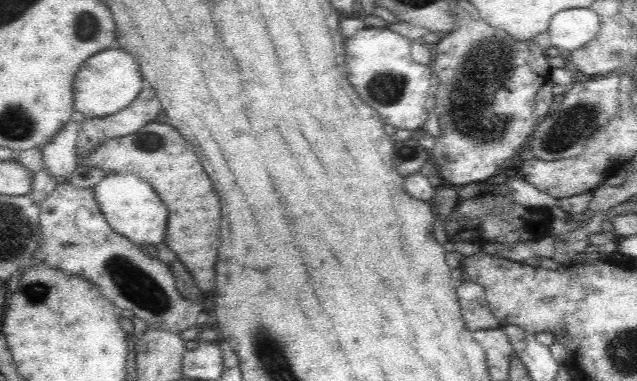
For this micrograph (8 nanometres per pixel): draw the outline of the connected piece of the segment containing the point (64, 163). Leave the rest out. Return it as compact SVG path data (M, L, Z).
M66 122L57 134L42 146L45 169L55 178L57 186L70 181L80 164L76 140L81 127L80 122Z

